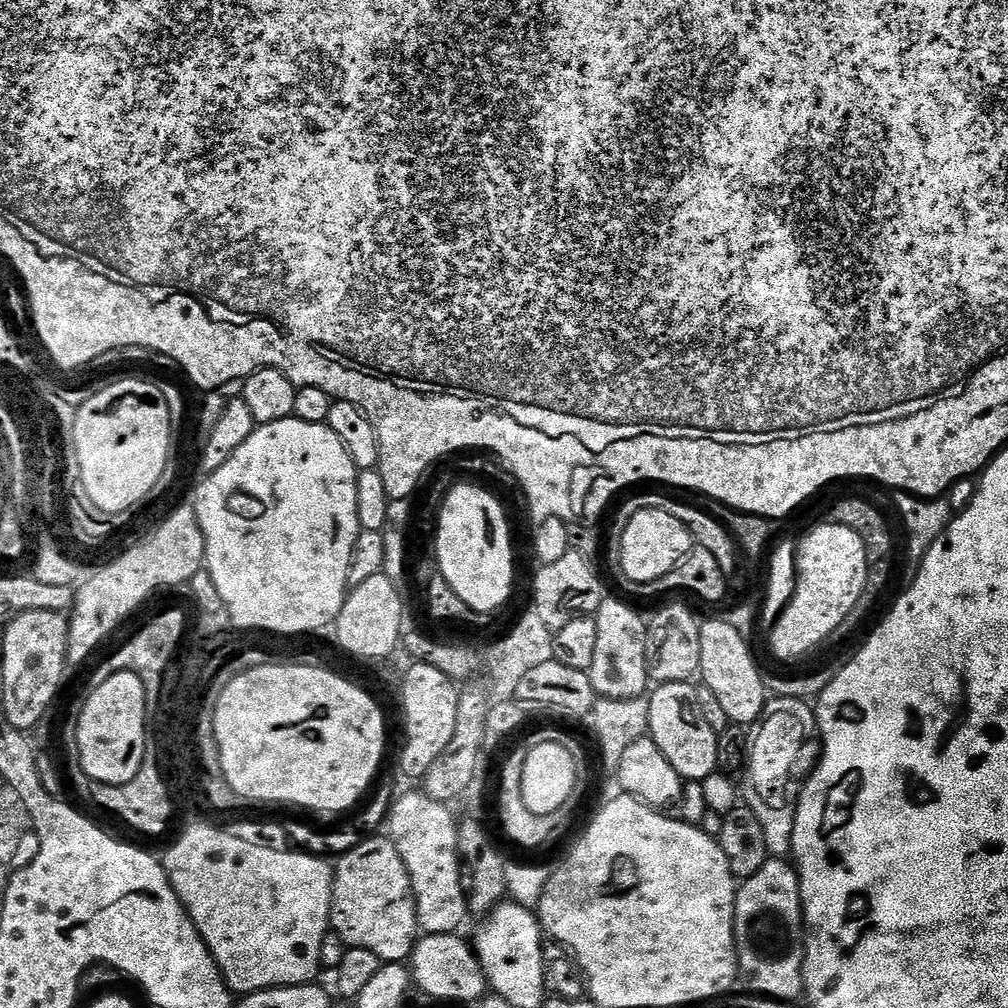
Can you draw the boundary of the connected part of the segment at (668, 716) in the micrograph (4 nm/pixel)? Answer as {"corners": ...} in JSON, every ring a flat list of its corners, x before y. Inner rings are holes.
{"corners":[[691,683,662,684,647,697,649,702,650,738,666,754,670,766,678,770,685,781,699,782,705,780,712,772,717,771,719,742,717,735,703,718,699,709,696,689]]}

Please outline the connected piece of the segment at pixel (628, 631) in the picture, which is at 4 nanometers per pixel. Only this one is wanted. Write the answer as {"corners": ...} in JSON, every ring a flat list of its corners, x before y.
{"corners":[[605,598,594,615,598,626,598,643,594,646,594,662,590,662,587,673,597,697,618,700,643,697,650,688,646,658,646,620,643,620,630,605,612,598]]}

